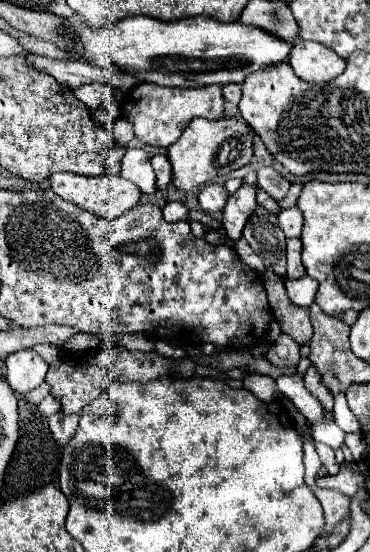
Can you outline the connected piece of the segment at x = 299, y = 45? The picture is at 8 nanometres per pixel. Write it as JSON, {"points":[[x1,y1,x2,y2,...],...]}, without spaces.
{"points":[[305,40,295,42,289,64,301,80,313,84,325,84,345,70,345,60,339,58,333,50,319,42]]}

